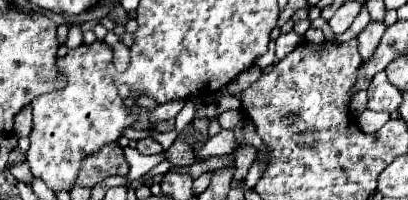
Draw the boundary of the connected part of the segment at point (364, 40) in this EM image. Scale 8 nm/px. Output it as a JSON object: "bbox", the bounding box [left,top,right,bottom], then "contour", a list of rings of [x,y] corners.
{"bbox":[358,22,386,62],"contour":[[[370,22],[358,36],[358,50],[364,62],[368,62],[368,58],[372,58],[372,50],[376,50],[376,46],[380,44],[380,38],[384,34],[386,26],[380,22]]]}

